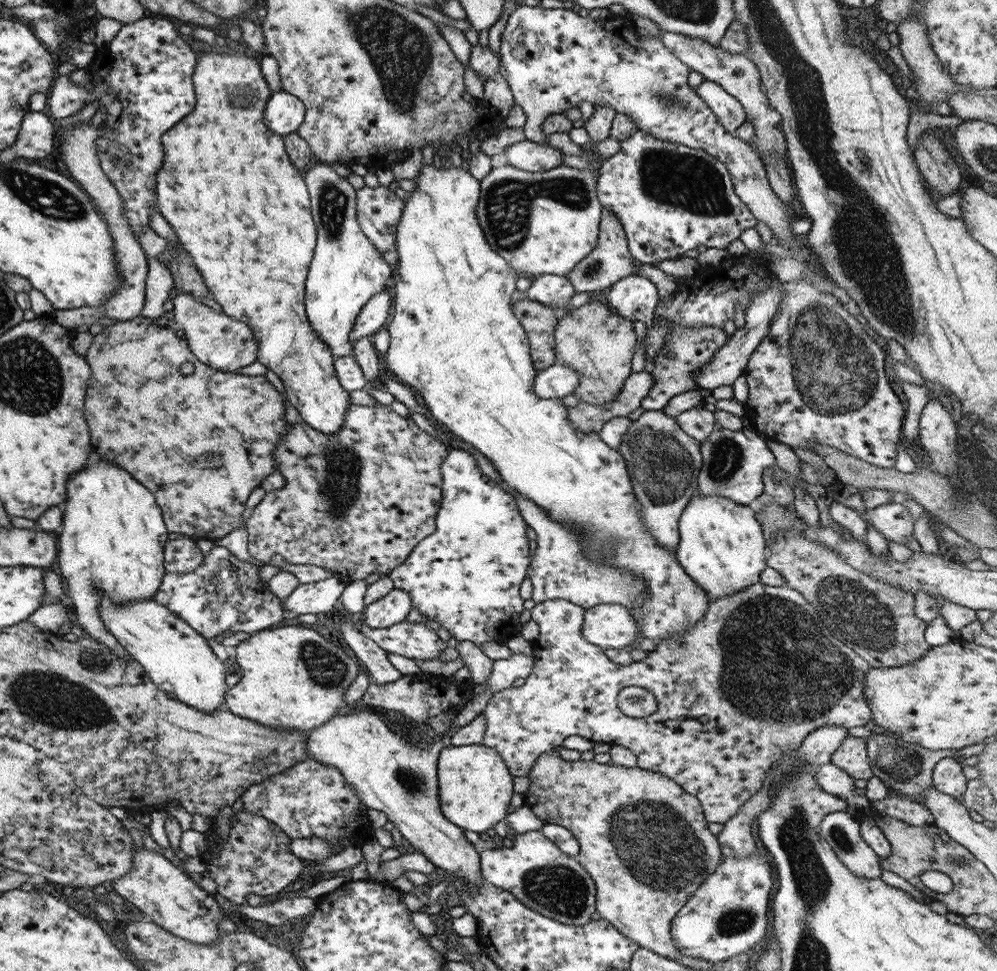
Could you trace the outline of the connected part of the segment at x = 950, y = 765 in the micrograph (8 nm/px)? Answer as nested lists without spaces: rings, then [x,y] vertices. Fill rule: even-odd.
[[[943,757],[932,768],[932,786],[935,790],[954,798],[961,798],[966,787],[962,773],[964,767],[959,765],[959,757]]]

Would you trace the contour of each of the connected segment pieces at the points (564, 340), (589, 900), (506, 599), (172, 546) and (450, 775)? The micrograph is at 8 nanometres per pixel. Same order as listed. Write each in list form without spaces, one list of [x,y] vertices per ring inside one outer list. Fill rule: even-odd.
[[[597,301],[583,303],[569,313],[559,314],[554,328],[555,364],[579,374],[574,392],[580,402],[603,405],[612,401],[631,372],[636,336],[633,321],[627,320]]]
[[[540,830],[511,834],[506,843],[497,843],[478,855],[485,882],[510,892],[533,912],[569,926],[583,926],[595,912],[596,888],[578,861],[563,855]]]
[[[451,449],[441,461],[442,499],[435,517],[434,531],[420,540],[409,556],[388,573],[394,588],[409,595],[411,607],[417,609],[423,621],[447,630],[458,643],[469,641],[477,647],[483,643],[503,644],[520,630],[522,603],[519,585],[526,578],[530,563],[525,535],[525,521],[516,500],[492,478],[485,476],[474,458],[464,450]]]
[[[179,535],[176,539],[167,539],[163,545],[163,566],[165,573],[189,573],[195,571],[203,562],[204,554],[197,548],[194,538]]]
[[[465,745],[460,747],[447,746],[438,752],[436,762],[436,777],[438,784],[438,799],[442,815],[459,828],[471,832],[488,832],[497,822],[501,822],[507,814],[509,800],[513,794],[513,777],[507,770],[503,759],[494,748],[487,745]]]

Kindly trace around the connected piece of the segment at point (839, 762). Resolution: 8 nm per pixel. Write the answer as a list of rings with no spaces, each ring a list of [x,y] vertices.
[[[847,736],[831,754],[830,763],[843,769],[851,778],[867,780],[872,776],[867,758],[866,740]]]

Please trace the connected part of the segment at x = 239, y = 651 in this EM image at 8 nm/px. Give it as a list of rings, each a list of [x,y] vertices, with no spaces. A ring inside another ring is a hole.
[[[282,626],[250,633],[247,640],[235,647],[235,668],[240,672],[239,681],[224,694],[223,708],[239,718],[247,718],[257,725],[278,730],[308,731],[325,724],[339,709],[348,706],[342,699],[344,690],[362,671],[357,661],[349,658],[343,650],[324,640],[308,626]]]

